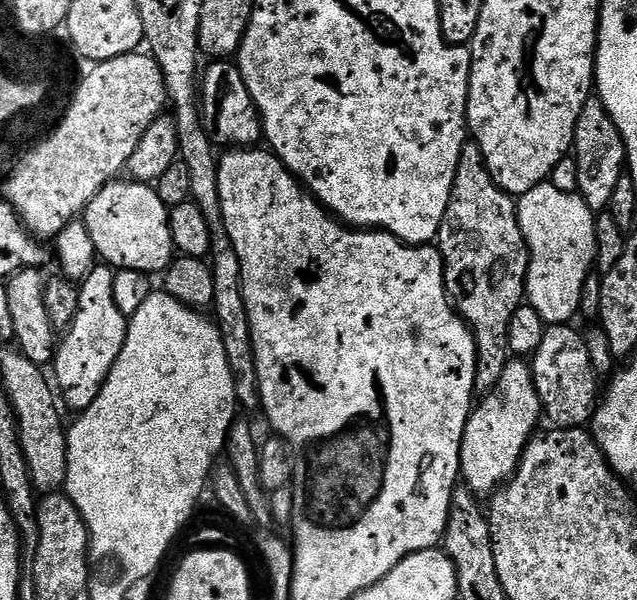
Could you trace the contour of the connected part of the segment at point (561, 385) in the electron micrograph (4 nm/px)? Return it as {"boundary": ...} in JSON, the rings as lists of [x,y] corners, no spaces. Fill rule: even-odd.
{"boundary":[[[569,323],[547,325],[530,367],[543,415],[555,429],[581,429],[593,418],[600,396],[600,378],[588,355],[585,335]]]}

